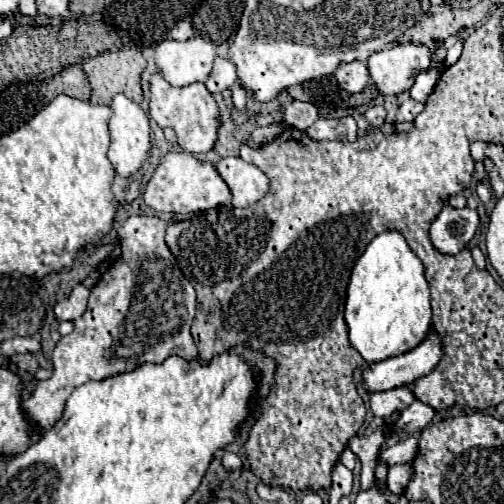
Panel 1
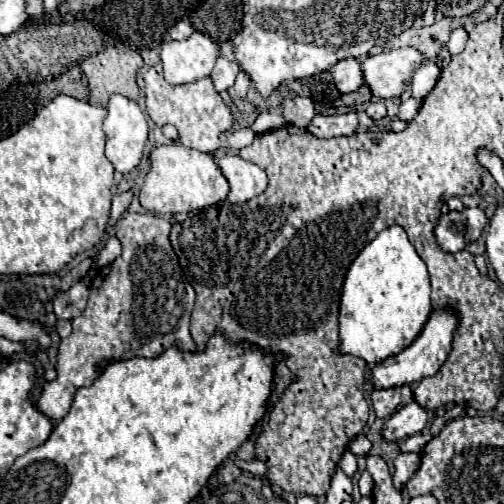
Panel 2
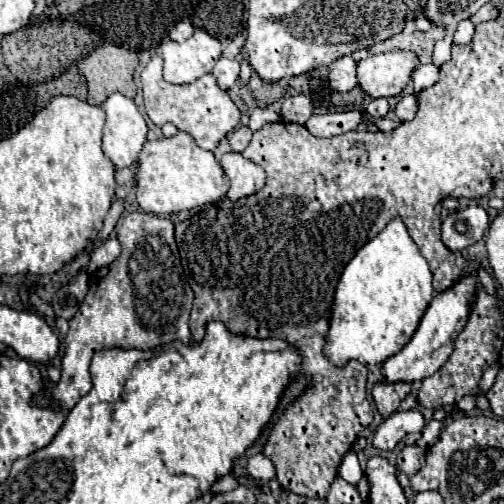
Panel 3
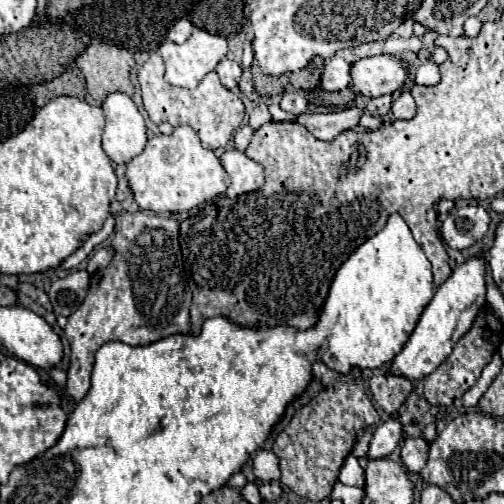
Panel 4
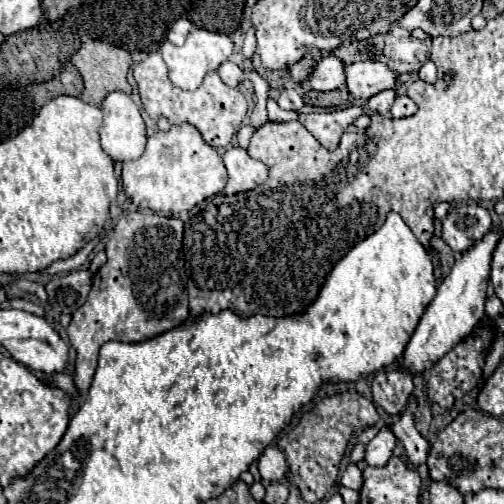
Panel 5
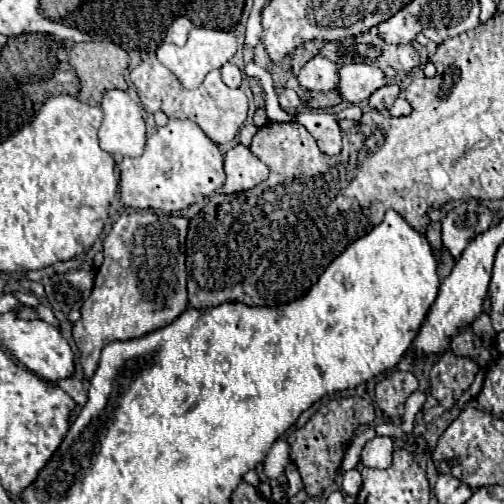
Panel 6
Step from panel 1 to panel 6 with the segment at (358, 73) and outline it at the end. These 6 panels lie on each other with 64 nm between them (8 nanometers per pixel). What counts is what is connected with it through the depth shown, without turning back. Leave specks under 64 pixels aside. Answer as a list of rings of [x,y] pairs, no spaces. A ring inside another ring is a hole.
[[[314,56],[300,68],[296,80],[306,90],[334,90],[338,84],[336,72],[336,64],[332,64],[328,58]]]

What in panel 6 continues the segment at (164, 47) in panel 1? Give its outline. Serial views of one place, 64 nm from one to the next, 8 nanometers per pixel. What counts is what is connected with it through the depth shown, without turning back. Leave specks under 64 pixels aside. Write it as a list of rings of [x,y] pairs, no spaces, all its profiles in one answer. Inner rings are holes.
[[[194,28],[188,36],[188,42],[186,46],[176,46],[176,44],[160,44],[158,50],[156,50],[156,56],[158,60],[168,68],[172,70],[180,82],[186,86],[186,88],[196,88],[202,84],[204,76],[210,72],[210,70],[216,70],[216,68],[222,68],[228,60],[232,60],[232,56],[236,54],[236,48],[238,48],[238,42],[236,42],[236,36],[234,32],[230,30],[208,30],[208,28]]]

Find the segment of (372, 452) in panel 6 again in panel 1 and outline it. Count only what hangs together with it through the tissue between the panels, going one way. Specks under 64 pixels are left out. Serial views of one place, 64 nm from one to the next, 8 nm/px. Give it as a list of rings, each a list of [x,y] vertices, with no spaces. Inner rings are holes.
[[[414,400],[406,410],[400,412],[398,420],[394,422],[394,428],[400,434],[412,434],[412,432],[422,432],[434,418],[434,410],[420,400]]]

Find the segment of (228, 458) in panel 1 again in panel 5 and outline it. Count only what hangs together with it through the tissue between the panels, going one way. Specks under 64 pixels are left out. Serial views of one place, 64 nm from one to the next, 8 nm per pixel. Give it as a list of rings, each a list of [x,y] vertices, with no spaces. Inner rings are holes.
[[[276,444],[268,446],[264,450],[264,456],[260,456],[260,460],[258,460],[258,470],[260,470],[262,480],[266,480],[266,482],[282,480],[286,476],[286,470],[288,470],[284,452]]]

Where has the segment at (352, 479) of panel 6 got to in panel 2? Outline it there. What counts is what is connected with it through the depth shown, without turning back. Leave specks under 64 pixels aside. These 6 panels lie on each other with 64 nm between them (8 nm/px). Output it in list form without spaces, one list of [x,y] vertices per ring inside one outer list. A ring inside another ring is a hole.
[[[350,450],[344,452],[344,456],[342,456],[342,460],[340,460],[340,468],[342,468],[342,472],[344,472],[346,476],[350,476],[350,478],[354,478],[354,474],[358,472],[356,456],[354,456]]]

